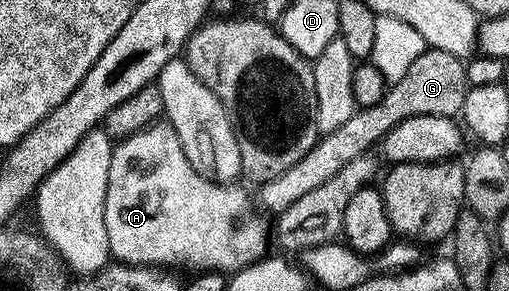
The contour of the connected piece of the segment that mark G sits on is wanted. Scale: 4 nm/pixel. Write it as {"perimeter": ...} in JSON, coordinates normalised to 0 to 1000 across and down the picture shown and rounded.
{"perimeter":[[[841,165],[817,206],[809,206],[809,234],[802,234],[798,258],[760,306],[758,323],[737,364],[715,364],[697,375],[695,395],[660,454],[637,460],[566,591],[558,591],[542,619],[527,619],[505,643],[515,677],[515,708],[532,722],[538,742],[556,735],[597,660],[613,660],[613,646],[629,646],[637,619],[652,619],[676,564],[684,564],[711,526],[729,512],[727,498],[749,491],[750,474],[788,416],[809,399],[868,399],[892,405],[906,395],[908,361],[916,340],[916,213],[906,196]]]}

